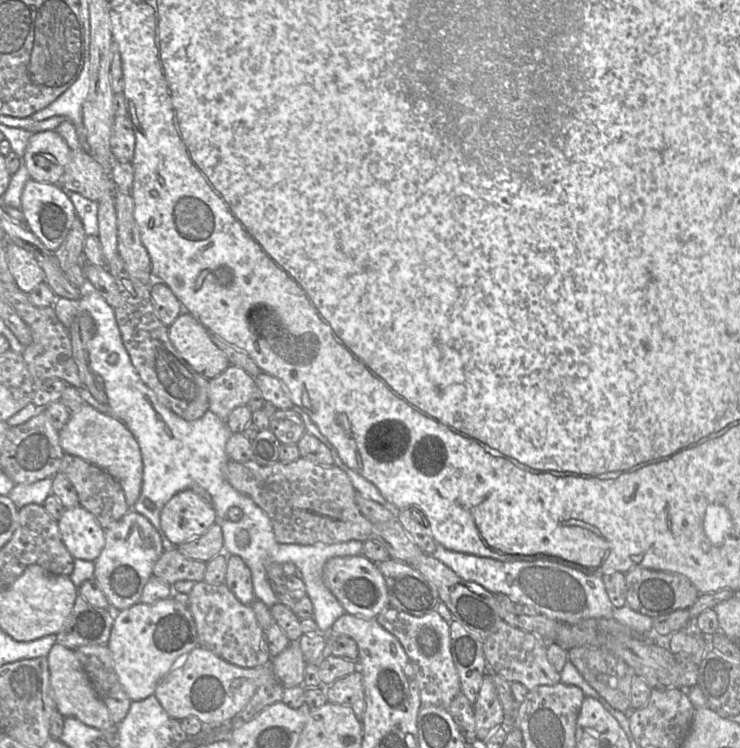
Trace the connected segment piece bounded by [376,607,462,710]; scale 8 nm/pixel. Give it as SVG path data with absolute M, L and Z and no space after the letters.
M387 607L376 620L393 634L404 648L414 668L422 705L434 705L448 710L453 698L461 692L459 674L450 649L450 625L436 610L423 616L413 616Z

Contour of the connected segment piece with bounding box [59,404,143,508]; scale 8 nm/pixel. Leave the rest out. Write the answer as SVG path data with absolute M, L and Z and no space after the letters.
M83 404L77 412L72 412L67 424L59 431L59 442L64 453L80 457L116 478L123 488L128 506L134 506L141 492L143 463L139 445L124 423L110 413L101 413Z

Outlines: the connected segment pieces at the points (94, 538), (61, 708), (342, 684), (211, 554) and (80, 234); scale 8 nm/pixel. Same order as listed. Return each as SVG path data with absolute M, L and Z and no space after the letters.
M81 505L65 509L58 520L61 540L74 559L93 561L105 545L105 529Z
M56 642L50 650L47 660L57 710L64 717L74 717L87 726L103 732L114 732L115 724L110 717L108 708L96 693L89 676L76 657L75 651Z
M359 670L325 687L328 702L352 708L357 719L363 721L366 703L363 677Z
M215 522L203 535L178 545L177 549L190 559L208 562L224 550L220 524Z
M77 216L60 247L53 252L63 272L76 264L86 262L84 260L85 239L86 234L83 224Z

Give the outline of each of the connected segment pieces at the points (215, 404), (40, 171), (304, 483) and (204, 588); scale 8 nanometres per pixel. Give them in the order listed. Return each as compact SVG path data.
M229 365L220 375L209 381L209 410L227 421L236 408L246 405L257 388L255 377L235 365Z
M55 130L32 134L24 154L30 178L58 184L71 159L71 153L66 141Z
M302 457L290 463L277 461L268 466L261 466L252 460L243 463L228 461L225 465L225 478L236 491L250 497L268 515L278 543L313 545L373 540L386 548L390 558L410 565L423 553L397 518L379 522L369 520L361 513L355 501L356 490L350 478L336 465L324 467Z
M205 581L196 582L188 596L188 608L196 625L198 646L242 668L255 668L269 663L272 657L265 631L259 626L252 606L242 604L225 583L213 585Z

